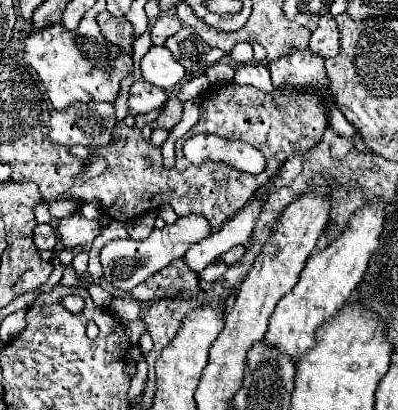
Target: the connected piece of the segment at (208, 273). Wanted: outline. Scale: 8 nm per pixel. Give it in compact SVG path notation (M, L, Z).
M215 260L215 262L211 262L211 264L201 272L201 278L207 280L207 282L213 282L213 280L221 278L227 270L229 270L229 264L225 264L223 260Z

